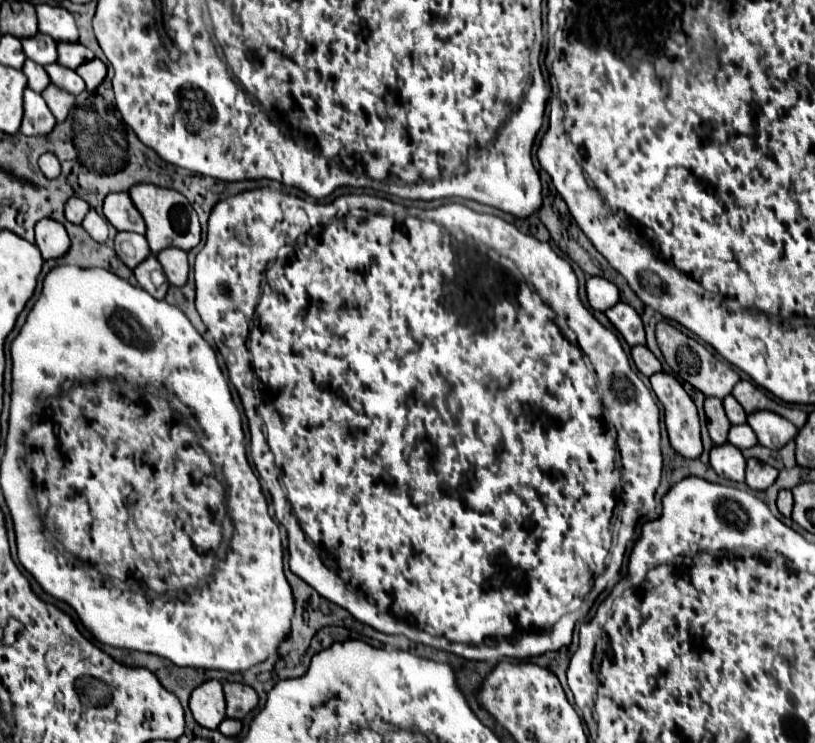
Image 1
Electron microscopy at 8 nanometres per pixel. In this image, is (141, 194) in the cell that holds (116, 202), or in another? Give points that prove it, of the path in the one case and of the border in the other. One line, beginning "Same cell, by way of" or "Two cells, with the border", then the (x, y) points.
Two cells, with the border (129, 192), (129, 195), (131, 196), (131, 199), (133, 200), (135, 207), (143, 216), (146, 225), (146, 231), (144, 234)

